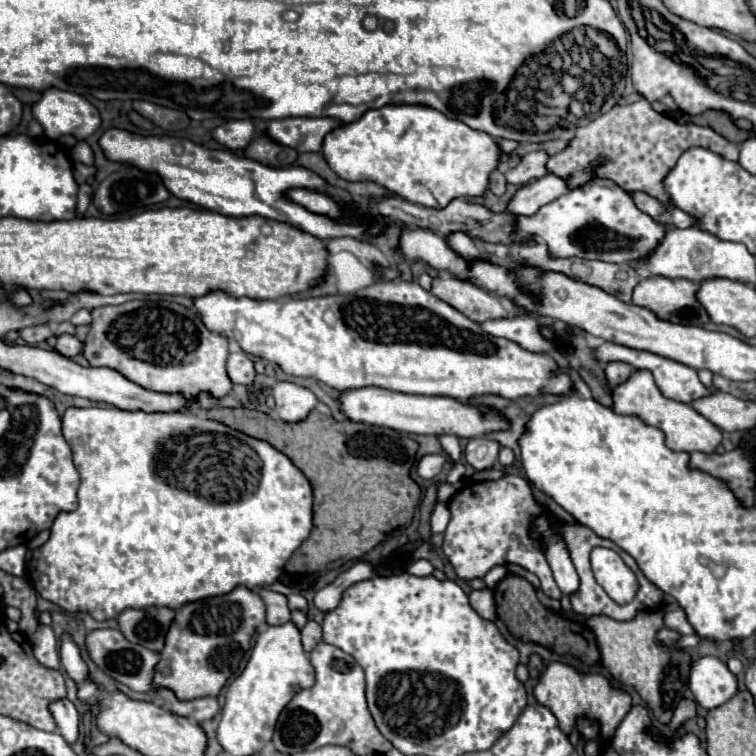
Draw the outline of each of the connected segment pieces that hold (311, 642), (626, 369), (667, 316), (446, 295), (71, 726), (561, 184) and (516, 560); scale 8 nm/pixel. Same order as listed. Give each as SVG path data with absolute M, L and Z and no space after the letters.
M309 620L305 624L305 628L301 630L301 636L303 636L303 650L311 652L321 642L321 626L317 622Z
M607 364L605 366L605 376L611 388L617 388L619 384L623 384L631 374L633 374L633 368L629 364Z
M663 276L641 280L633 288L631 304L651 310L657 318L675 324L703 326L707 312L695 300L695 282L691 280L667 280Z
M441 274L433 278L431 292L435 292L435 296L439 296L441 300L447 300L447 304L457 308L469 320L485 322L493 318L507 318L507 310L501 304L499 296L491 296L483 288L465 280Z
M63 698L63 700L55 700L55 704L51 704L51 714L57 722L57 730L59 734L65 738L67 744L75 744L79 738L79 714L75 710L75 706Z
M549 174L521 186L507 208L511 208L511 212L535 212L539 204L549 204L551 200L555 200L555 196L561 196L567 190L569 186L561 176Z
M503 476L493 482L467 482L455 492L447 506L451 520L443 534L441 548L463 582L483 578L493 566L517 564L541 580L541 590L547 596L559 600L559 588L547 564L543 540L531 528L533 520L547 514L547 510L533 498L527 480L521 476Z

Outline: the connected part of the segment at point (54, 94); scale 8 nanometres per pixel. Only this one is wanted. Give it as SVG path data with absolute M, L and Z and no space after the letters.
M47 88L39 102L31 106L31 112L49 138L73 134L77 140L85 140L101 124L99 112L93 104L75 92L59 88Z

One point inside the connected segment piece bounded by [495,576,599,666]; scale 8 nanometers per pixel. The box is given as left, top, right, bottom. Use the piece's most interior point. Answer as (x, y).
(527, 619)

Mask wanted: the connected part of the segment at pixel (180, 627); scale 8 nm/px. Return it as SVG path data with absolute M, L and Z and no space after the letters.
M245 586L229 594L185 604L177 610L175 624L167 632L167 644L155 672L155 686L171 688L179 700L217 696L225 682L237 672L239 662L251 648L251 638L265 624L265 604L261 596Z

